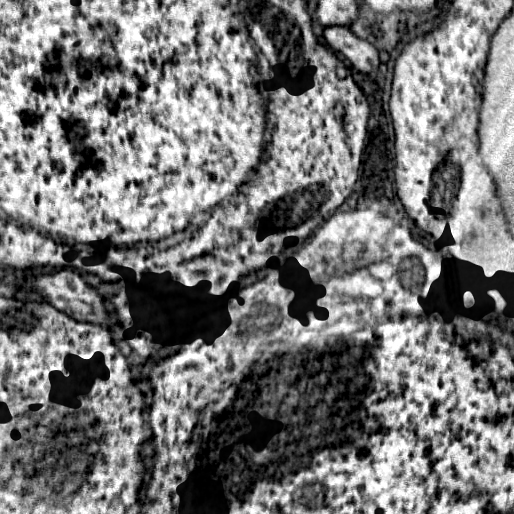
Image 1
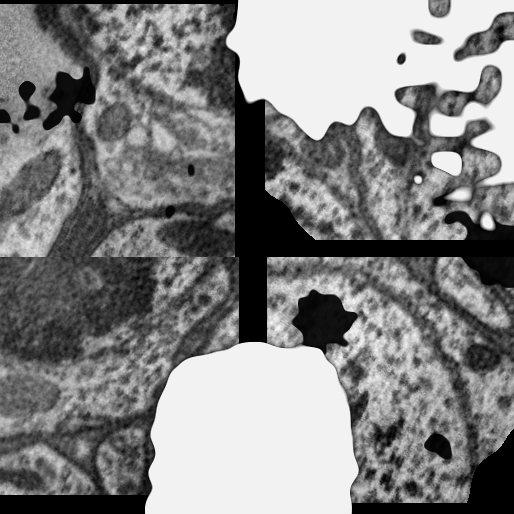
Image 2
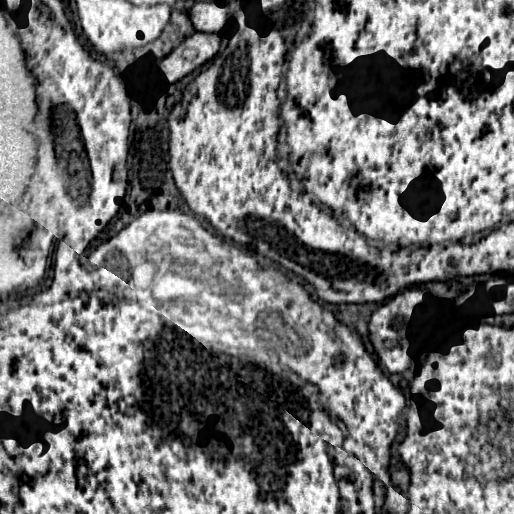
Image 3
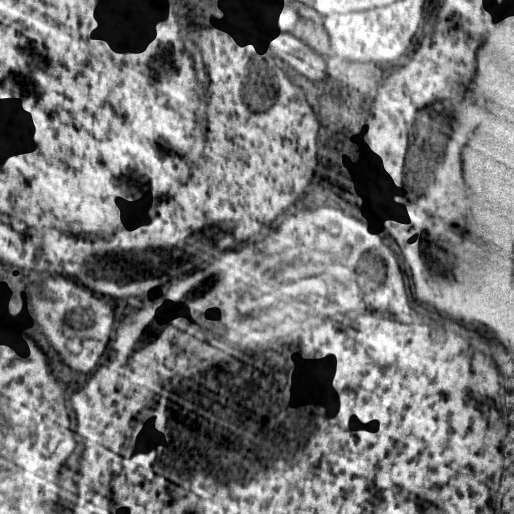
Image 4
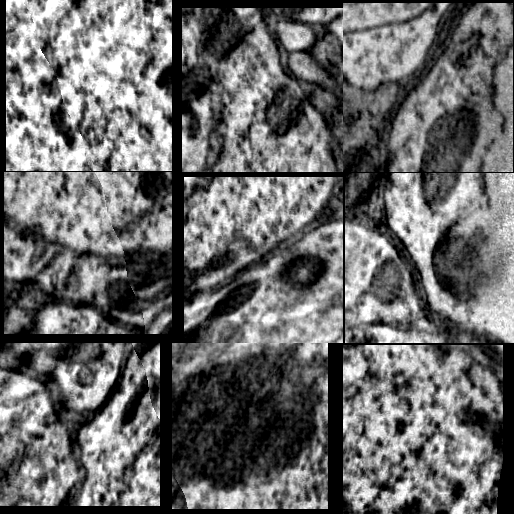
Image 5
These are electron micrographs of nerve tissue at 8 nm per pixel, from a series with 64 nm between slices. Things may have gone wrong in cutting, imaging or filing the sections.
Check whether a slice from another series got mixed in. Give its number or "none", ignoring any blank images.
none

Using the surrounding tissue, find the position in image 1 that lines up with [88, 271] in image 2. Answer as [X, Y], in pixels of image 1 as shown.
[265, 462]

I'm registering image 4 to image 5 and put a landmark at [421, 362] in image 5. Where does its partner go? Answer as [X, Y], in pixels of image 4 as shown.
[418, 347]

